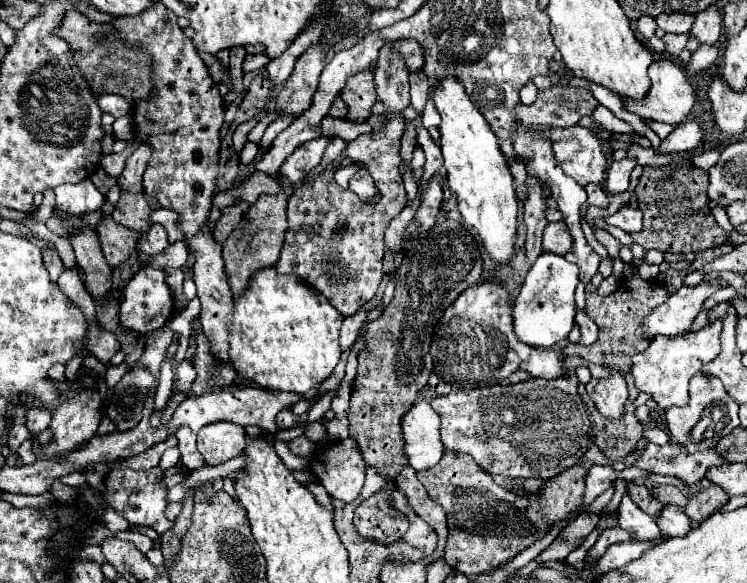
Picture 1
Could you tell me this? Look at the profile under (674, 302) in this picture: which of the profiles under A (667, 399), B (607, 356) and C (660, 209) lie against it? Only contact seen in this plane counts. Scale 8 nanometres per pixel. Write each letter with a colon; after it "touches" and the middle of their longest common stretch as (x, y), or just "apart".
A: touches (667, 335)
B: touches (648, 314)
C: apart

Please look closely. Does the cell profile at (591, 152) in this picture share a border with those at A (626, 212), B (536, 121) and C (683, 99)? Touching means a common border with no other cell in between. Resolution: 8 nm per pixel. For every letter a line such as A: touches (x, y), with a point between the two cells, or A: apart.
A: apart
B: touches (559, 127)
C: apart

